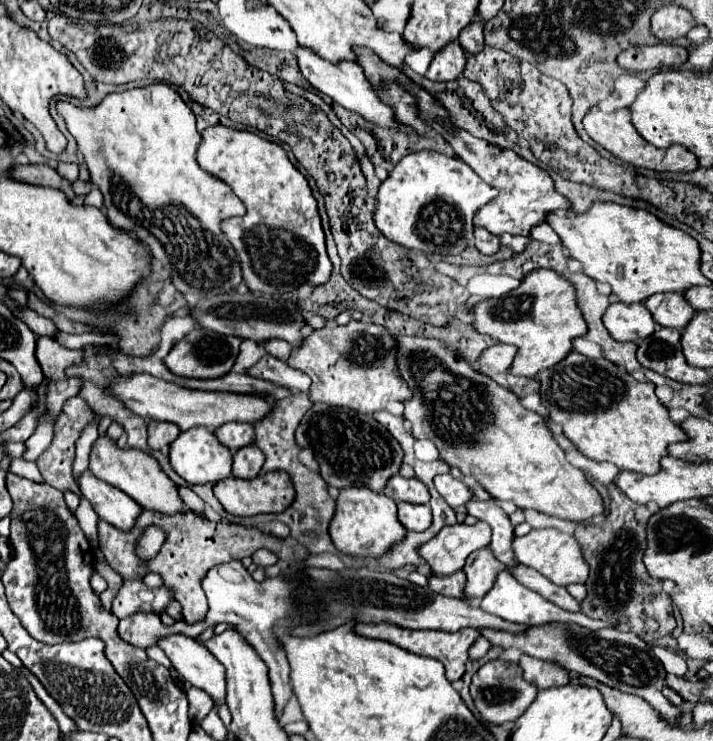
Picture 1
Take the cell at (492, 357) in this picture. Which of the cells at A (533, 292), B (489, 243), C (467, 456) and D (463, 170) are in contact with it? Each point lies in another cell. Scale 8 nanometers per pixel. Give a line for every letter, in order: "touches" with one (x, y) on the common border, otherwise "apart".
A: touches (515, 353)
B: apart
C: touches (484, 372)
D: apart

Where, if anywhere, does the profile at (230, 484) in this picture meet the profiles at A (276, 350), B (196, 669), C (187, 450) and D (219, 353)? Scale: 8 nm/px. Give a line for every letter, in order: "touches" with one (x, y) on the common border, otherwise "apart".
A: apart
B: apart
C: touches (223, 479)
D: apart

